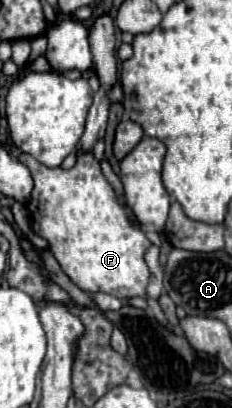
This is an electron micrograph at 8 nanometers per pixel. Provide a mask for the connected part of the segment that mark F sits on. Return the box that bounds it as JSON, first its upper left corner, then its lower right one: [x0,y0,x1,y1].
[19,152,151,300]

